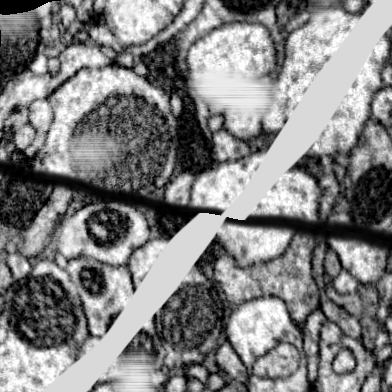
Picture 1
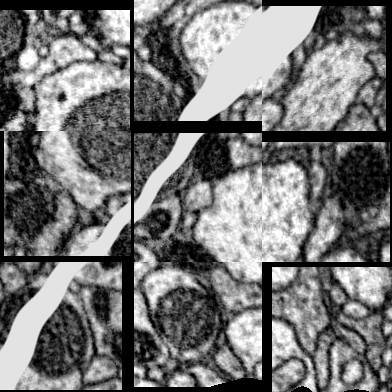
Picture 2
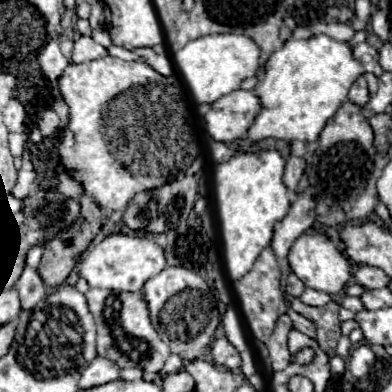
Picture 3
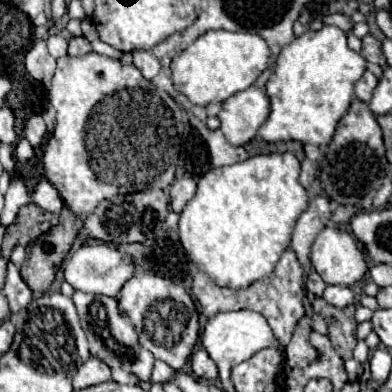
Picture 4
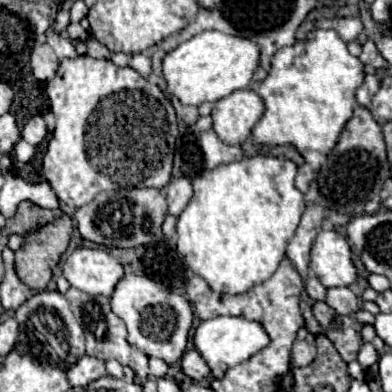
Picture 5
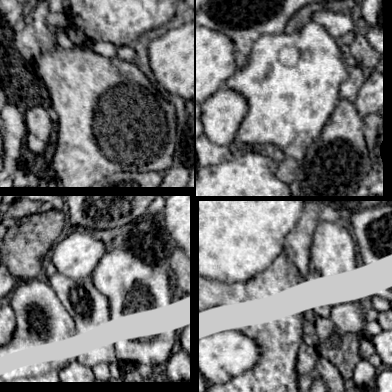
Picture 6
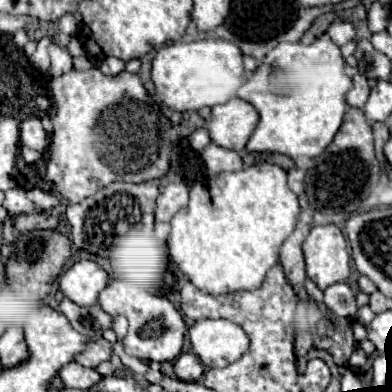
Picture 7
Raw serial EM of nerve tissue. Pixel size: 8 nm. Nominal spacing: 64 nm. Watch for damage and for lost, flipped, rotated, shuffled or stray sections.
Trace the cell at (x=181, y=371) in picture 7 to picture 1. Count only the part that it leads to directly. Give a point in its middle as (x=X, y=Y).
(x=226, y=359)

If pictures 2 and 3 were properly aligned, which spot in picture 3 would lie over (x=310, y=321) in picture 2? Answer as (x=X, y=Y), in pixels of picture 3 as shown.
(x=266, y=307)

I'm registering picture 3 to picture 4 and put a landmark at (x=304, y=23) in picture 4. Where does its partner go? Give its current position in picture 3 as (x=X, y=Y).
(x=294, y=30)

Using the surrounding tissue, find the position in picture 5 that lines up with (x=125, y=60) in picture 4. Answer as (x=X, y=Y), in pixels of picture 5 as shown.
(x=123, y=60)

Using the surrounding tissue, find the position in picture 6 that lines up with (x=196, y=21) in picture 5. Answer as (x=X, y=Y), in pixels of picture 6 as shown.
(x=186, y=7)

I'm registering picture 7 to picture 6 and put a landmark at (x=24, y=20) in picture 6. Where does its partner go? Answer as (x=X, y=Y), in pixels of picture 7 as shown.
(x=38, y=38)

